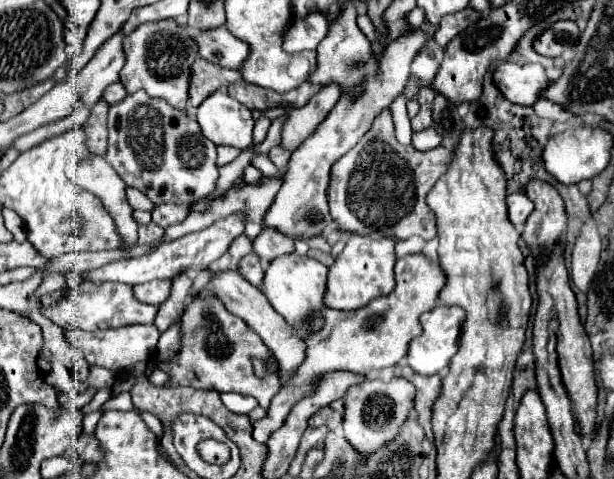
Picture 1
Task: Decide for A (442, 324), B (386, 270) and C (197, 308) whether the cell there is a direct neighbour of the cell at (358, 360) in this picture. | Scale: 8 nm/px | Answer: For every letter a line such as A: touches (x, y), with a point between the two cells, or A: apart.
A: touches (421, 327)
B: touches (370, 300)
C: touches (277, 391)

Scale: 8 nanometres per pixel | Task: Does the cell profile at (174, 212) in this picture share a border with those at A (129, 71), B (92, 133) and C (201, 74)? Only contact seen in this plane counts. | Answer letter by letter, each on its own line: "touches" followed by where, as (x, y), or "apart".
A: apart
B: apart
C: apart

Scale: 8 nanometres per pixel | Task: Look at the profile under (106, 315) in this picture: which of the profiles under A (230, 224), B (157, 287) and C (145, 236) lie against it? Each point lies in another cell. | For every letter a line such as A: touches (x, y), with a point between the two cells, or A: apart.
A: touches (106, 281)
B: touches (140, 300)
C: apart

